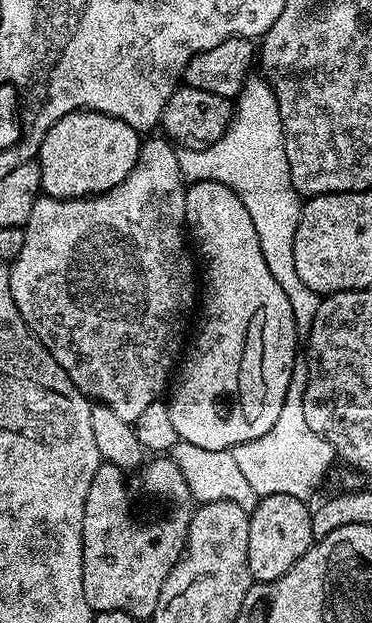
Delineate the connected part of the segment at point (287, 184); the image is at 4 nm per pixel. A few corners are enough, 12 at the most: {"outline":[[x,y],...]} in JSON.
{"outline":[[249,76],[228,128],[181,148],[185,182],[222,183],[307,338],[322,297],[294,267],[302,198],[278,99]]}

